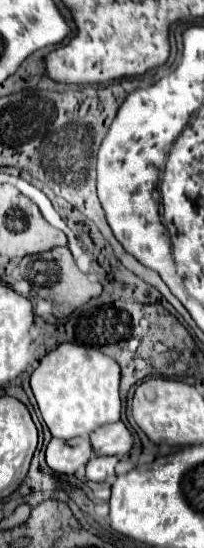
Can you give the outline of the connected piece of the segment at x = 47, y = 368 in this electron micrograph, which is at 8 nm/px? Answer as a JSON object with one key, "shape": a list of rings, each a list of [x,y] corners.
{"shape":[[[61,343],[49,351],[31,375],[31,389],[43,421],[51,435],[59,439],[85,437],[105,423],[119,421],[121,415],[119,365],[115,359],[93,347]]]}

